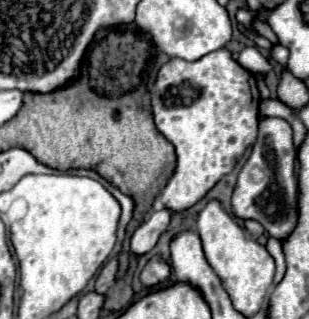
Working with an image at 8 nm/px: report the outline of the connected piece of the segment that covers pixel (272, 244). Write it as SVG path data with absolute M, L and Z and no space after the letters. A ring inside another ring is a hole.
M269 236L265 248L267 248L267 252L273 256L273 260L277 264L277 272L275 272L275 284L277 284L285 274L285 256L283 256L283 250L281 250L281 242L277 238Z

